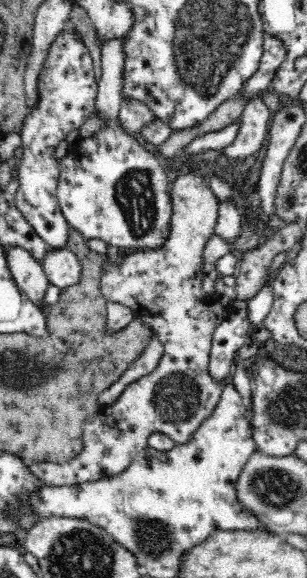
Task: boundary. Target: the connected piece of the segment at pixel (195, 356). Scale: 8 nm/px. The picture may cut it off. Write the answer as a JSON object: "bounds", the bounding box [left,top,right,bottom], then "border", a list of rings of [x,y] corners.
{"bounds":[29,174,233,487],"border":[[[194,174],[178,176],[177,181],[172,184],[171,198],[173,205],[173,212],[170,222],[171,228],[164,245],[155,250],[135,251],[133,254],[126,256],[122,263],[118,265],[118,267],[116,267],[116,265],[105,265],[104,269],[102,269],[102,275],[98,285],[102,295],[107,299],[108,302],[120,303],[126,307],[132,307],[134,317],[142,320],[148,327],[153,329],[153,333],[157,335],[157,338],[162,342],[162,347],[164,348],[162,358],[159,359],[158,365],[154,368],[152,373],[149,373],[147,376],[137,379],[134,383],[128,385],[128,387],[125,389],[125,392],[122,393],[122,395],[120,395],[120,397],[112,405],[103,407],[96,414],[89,415],[89,418],[86,422],[84,422],[83,425],[83,450],[77,456],[75,456],[74,459],[68,460],[66,463],[61,464],[52,462],[29,462],[32,473],[38,476],[40,480],[44,481],[44,484],[47,486],[63,487],[68,486],[69,484],[92,482],[100,479],[112,478],[113,476],[118,475],[120,472],[126,471],[126,469],[130,467],[132,461],[134,461],[135,455],[138,454],[139,451],[142,451],[148,447],[148,437],[150,437],[152,433],[164,433],[164,435],[170,437],[172,441],[175,441],[176,444],[188,443],[190,438],[195,434],[195,431],[200,427],[200,424],[212,415],[212,412],[215,410],[215,407],[220,401],[224,382],[219,381],[219,379],[214,379],[208,371],[208,366],[214,332],[222,323],[222,321],[228,319],[229,314],[233,311],[233,303],[224,303],[223,299],[220,299],[217,293],[204,293],[201,286],[202,274],[204,270],[203,251],[206,242],[213,236],[214,223],[216,223],[216,217],[218,217],[219,199],[212,191],[208,181],[203,177],[196,177]]]}

